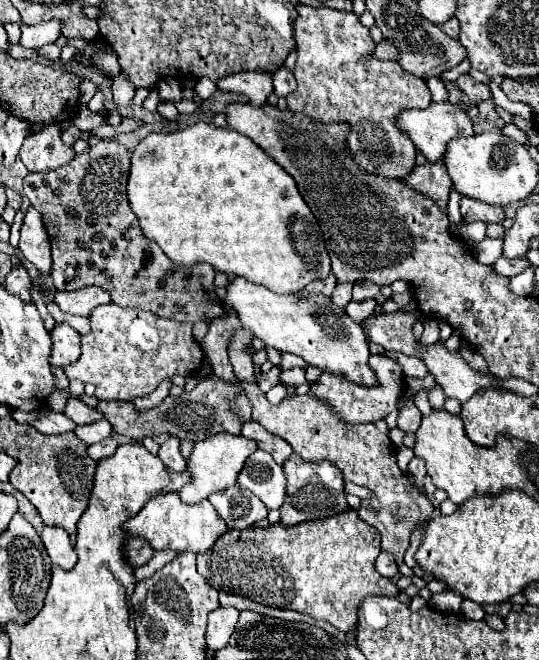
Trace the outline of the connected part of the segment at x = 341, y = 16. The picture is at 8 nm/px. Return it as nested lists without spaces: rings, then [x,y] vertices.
[[[300,4],[296,10],[298,10],[298,18],[294,22],[294,38],[296,38],[298,60],[296,60],[294,76],[298,88],[286,96],[288,108],[292,112],[302,112],[322,124],[330,124],[330,122],[348,124],[350,132],[346,146],[350,150],[352,160],[370,174],[404,180],[408,172],[412,172],[414,168],[416,148],[412,140],[394,126],[394,120],[396,114],[404,108],[426,108],[430,104],[430,90],[426,82],[416,76],[410,76],[396,62],[376,60],[372,56],[374,42],[370,38],[368,28],[364,28],[358,16],[354,16],[352,12],[340,12],[332,8],[310,8],[304,4]]]

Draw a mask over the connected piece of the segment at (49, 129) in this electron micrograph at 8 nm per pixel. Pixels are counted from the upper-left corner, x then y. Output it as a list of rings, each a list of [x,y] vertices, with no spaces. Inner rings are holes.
[[[44,124],[38,134],[24,140],[18,156],[28,172],[50,172],[68,164],[76,154],[60,140],[60,124]]]

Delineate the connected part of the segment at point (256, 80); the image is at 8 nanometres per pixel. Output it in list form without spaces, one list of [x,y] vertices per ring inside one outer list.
[[[238,72],[230,74],[222,80],[218,80],[220,92],[234,92],[244,94],[248,98],[248,104],[264,106],[268,96],[272,94],[272,76],[268,72]]]

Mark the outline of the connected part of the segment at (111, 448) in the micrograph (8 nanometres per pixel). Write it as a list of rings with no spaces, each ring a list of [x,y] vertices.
[[[106,438],[102,442],[96,442],[96,444],[90,444],[88,446],[88,456],[92,456],[92,460],[102,460],[106,456],[112,456],[112,452],[116,452],[118,448],[118,442],[114,438]]]

